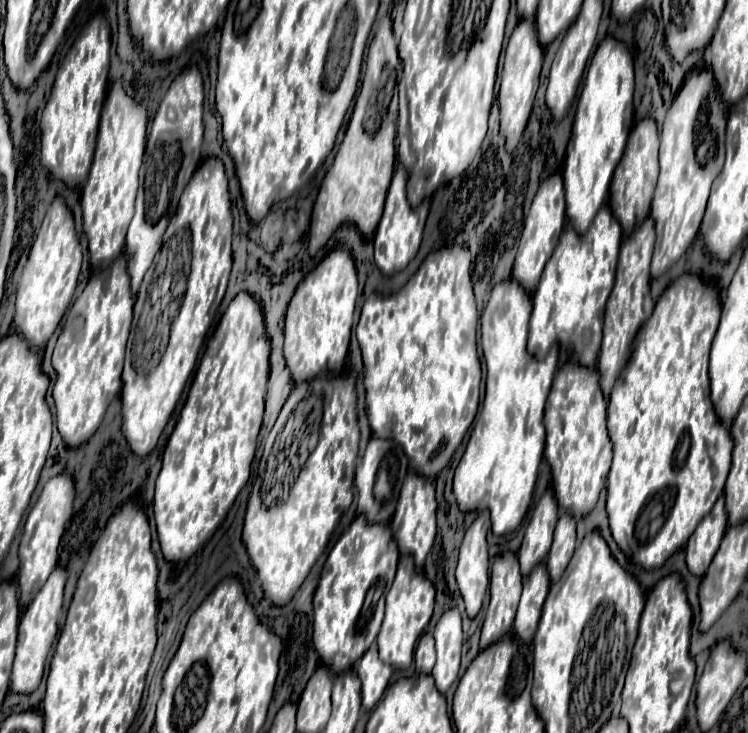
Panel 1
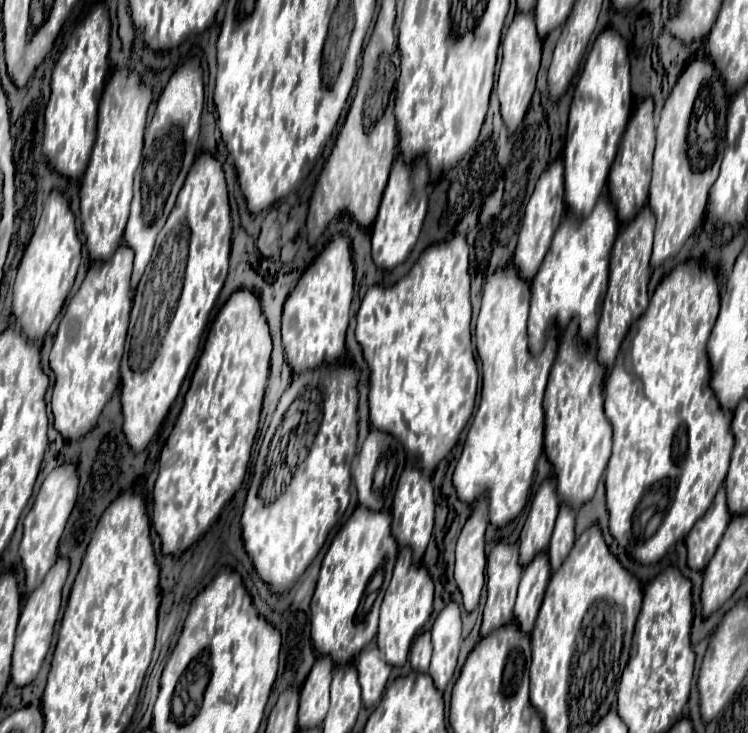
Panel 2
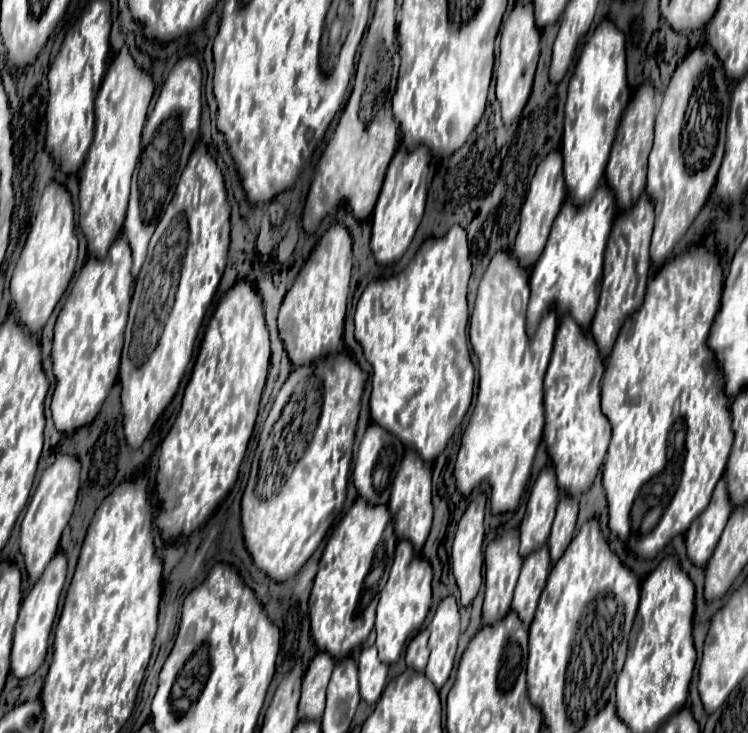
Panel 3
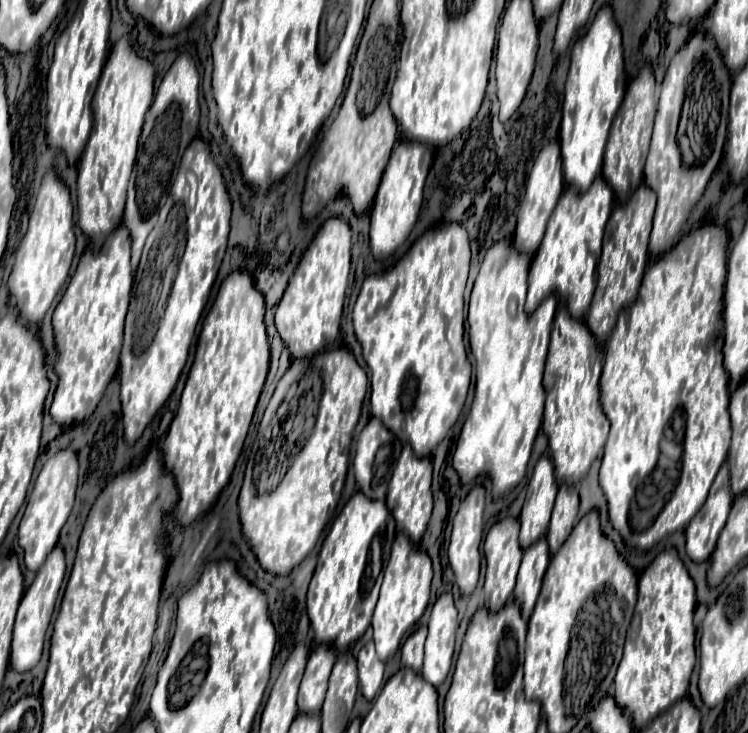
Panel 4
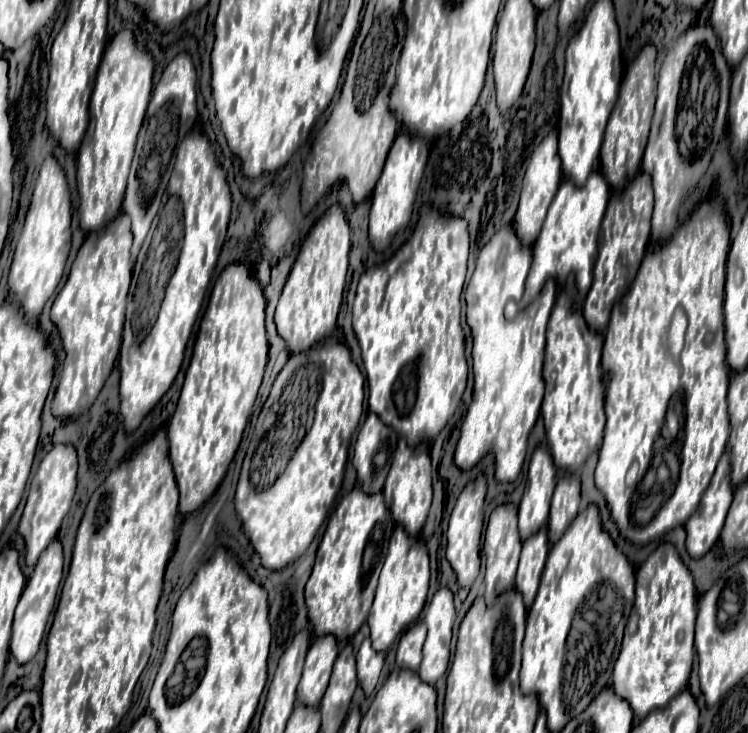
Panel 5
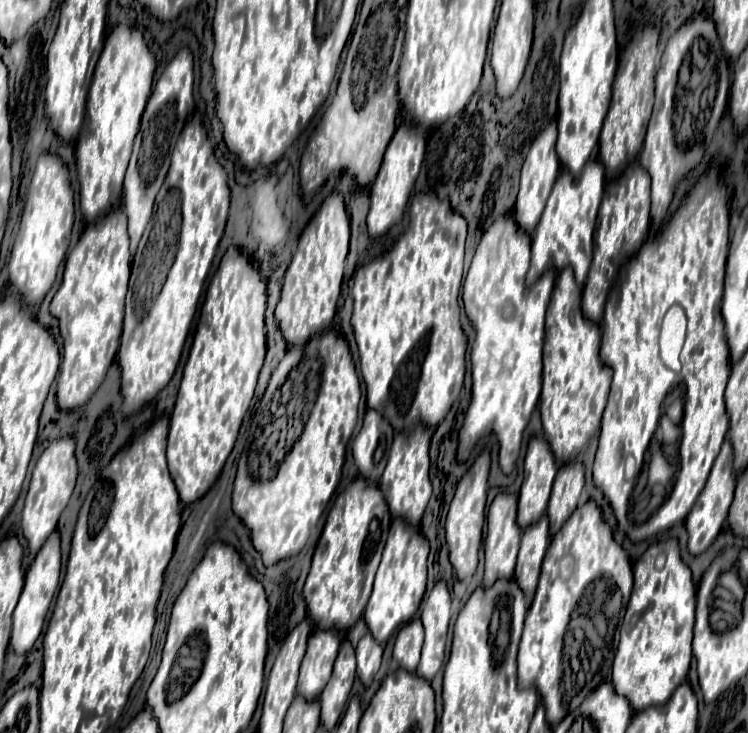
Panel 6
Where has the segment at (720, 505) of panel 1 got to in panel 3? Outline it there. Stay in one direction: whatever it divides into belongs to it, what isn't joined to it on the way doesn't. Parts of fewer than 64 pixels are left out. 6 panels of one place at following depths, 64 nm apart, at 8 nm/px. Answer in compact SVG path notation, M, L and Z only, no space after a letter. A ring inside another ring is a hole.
M720 478L708 508L690 524L686 532L686 550L688 558L696 566L704 566L708 558L712 556L720 534L728 522L728 516L732 512L730 496L726 496L726 478Z

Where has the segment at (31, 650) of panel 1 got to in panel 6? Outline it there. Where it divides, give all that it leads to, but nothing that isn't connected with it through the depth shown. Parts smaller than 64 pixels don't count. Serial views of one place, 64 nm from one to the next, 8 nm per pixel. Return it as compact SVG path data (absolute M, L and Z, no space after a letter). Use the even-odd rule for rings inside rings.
M54 532L54 536L50 536L50 540L46 540L46 544L42 546L42 552L38 552L34 562L30 564L30 568L26 572L22 596L19 597L16 610L12 615L13 626L9 649L15 653L24 654L24 652L28 652L32 648L32 644L36 642L36 638L40 636L46 612L48 612L50 602L54 598L54 592L58 588L58 578L60 578L60 534Z

